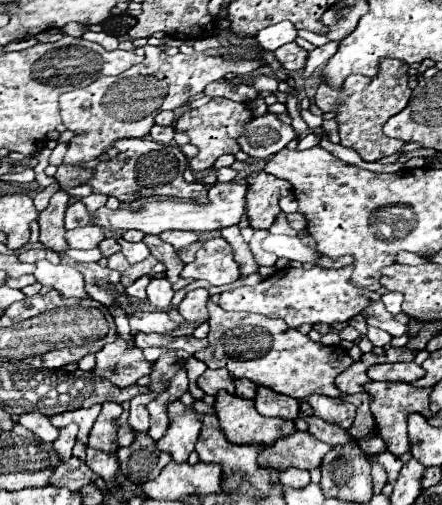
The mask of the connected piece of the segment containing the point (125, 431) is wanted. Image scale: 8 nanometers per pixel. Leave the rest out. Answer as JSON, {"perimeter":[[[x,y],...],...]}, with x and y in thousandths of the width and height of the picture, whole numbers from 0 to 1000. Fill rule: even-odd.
{"perimeter":[[[278,796],[274,800],[278,804],[278,820],[274,820],[274,828],[265,832],[265,840],[269,840],[269,851],[265,851],[265,863],[269,863],[269,883],[292,883],[296,875],[301,875],[301,859],[296,859],[296,844],[292,844],[292,836],[287,836],[287,824],[292,824],[292,796]]]}

